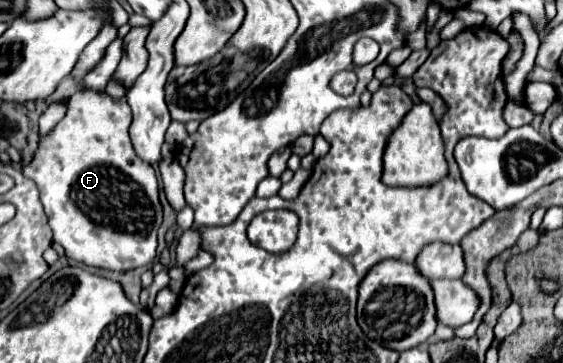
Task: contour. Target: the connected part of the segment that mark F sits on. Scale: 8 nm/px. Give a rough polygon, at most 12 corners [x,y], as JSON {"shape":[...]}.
{"shape":[[77,92],[23,174],[85,266],[157,256],[131,110]]}

